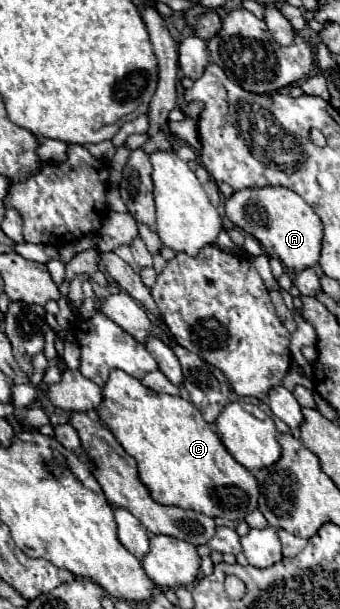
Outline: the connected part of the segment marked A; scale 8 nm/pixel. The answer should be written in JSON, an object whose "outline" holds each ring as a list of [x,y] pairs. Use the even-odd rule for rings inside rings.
{"outline":[[[268,185],[236,191],[226,199],[226,217],[236,227],[254,235],[266,255],[276,255],[284,267],[292,271],[312,267],[320,259],[322,221],[298,193],[292,193],[286,187]]]}

